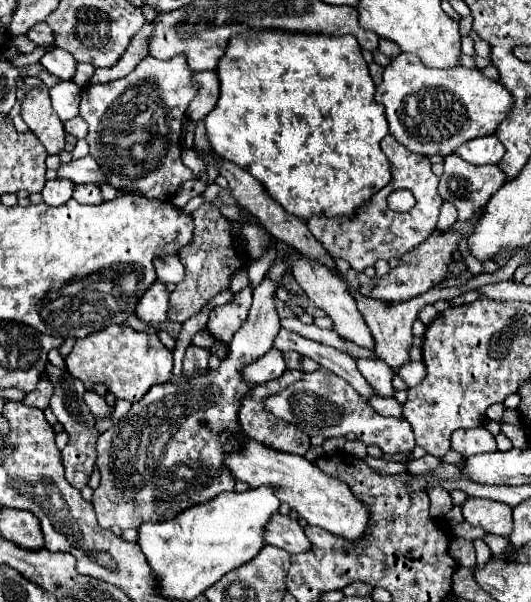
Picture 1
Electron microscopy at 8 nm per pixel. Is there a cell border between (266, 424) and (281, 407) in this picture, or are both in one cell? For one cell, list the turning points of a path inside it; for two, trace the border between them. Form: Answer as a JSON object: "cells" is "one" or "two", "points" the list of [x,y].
{"cells":"two","points":[[295,383],[278,391],[275,395],[266,397],[263,400],[263,406],[269,414],[294,424],[299,429]]}

